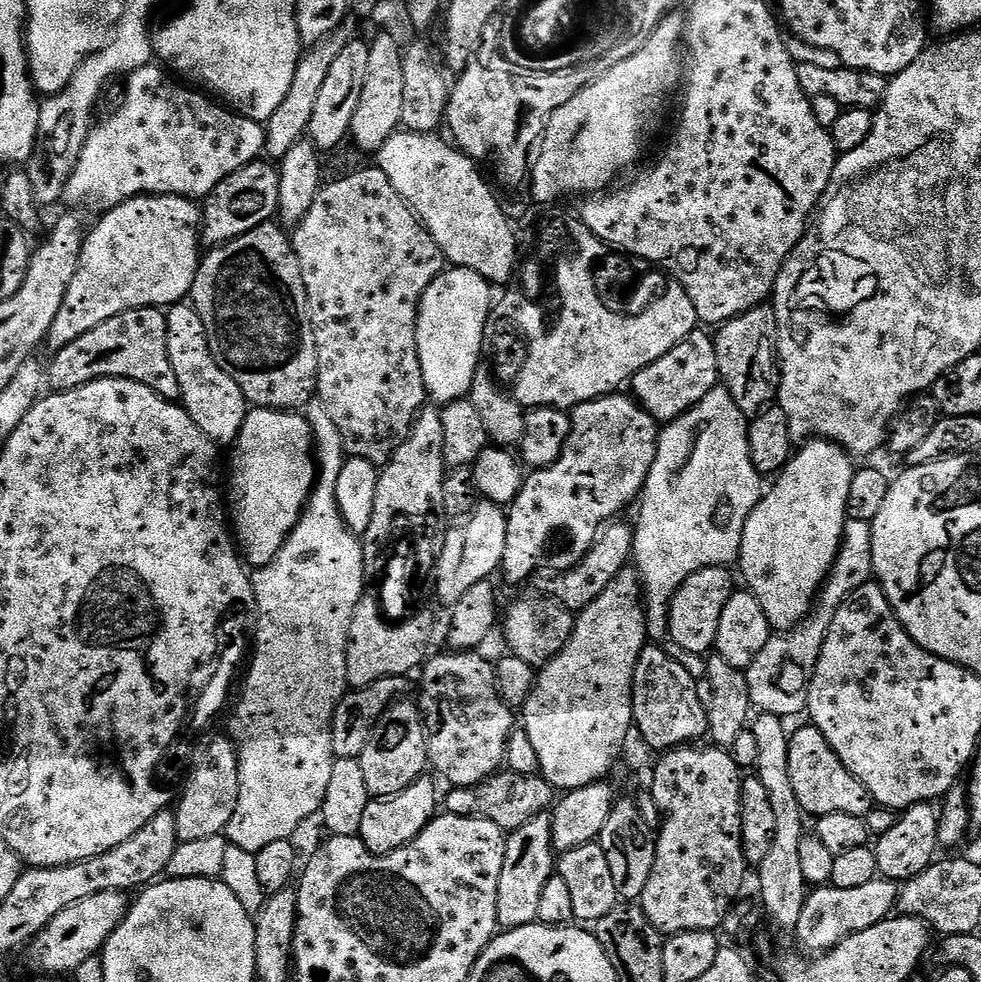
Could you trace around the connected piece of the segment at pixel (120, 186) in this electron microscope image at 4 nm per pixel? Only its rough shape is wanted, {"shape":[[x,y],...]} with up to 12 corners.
{"shape":[[156,67],[91,129],[66,200],[206,198],[266,128]]}

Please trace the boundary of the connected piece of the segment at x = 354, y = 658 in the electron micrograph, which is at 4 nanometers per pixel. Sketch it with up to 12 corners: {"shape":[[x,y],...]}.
{"shape":[[364,595],[350,626],[353,689],[425,663],[432,620],[393,622]]}

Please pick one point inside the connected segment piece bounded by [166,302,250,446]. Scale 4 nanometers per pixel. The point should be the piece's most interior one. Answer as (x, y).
(217, 404)

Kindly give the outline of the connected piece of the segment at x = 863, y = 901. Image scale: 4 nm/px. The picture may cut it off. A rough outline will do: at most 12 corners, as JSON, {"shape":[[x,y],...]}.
{"shape":[[897,881],[813,887],[795,939],[828,952],[889,919]]}

